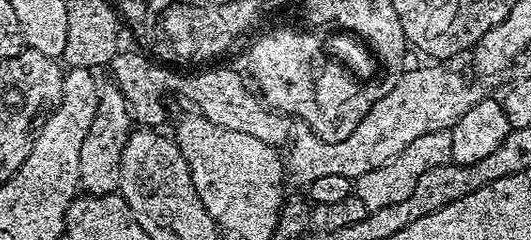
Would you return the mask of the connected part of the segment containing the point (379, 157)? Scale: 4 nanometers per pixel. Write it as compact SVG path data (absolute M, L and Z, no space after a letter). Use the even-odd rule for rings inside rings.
M411 67L403 71L398 80L402 81L390 93L387 91L373 101L346 140L331 143L313 134L302 136L298 141L295 139L289 145L290 153L284 156L284 168L289 179L291 176L296 183L309 186L316 178L338 174L354 182L372 170L393 165L426 136L449 133L456 122L460 122L460 118L464 118L464 114L468 114L468 110L472 110L472 106L478 103L480 93L472 81L465 80L458 72L449 72L446 69L449 67L430 67L434 68Z

